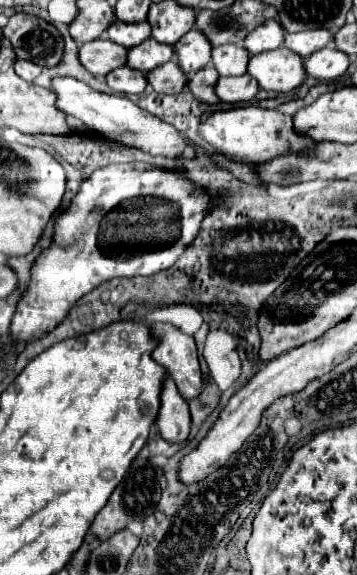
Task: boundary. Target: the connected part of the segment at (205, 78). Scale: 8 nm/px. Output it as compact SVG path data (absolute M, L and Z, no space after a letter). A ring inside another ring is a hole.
M207 66L207 68L201 68L199 72L195 72L187 80L187 86L197 100L207 102L207 104L217 104L219 102L219 98L215 96L215 80L217 78L219 76L215 76L215 68Z

